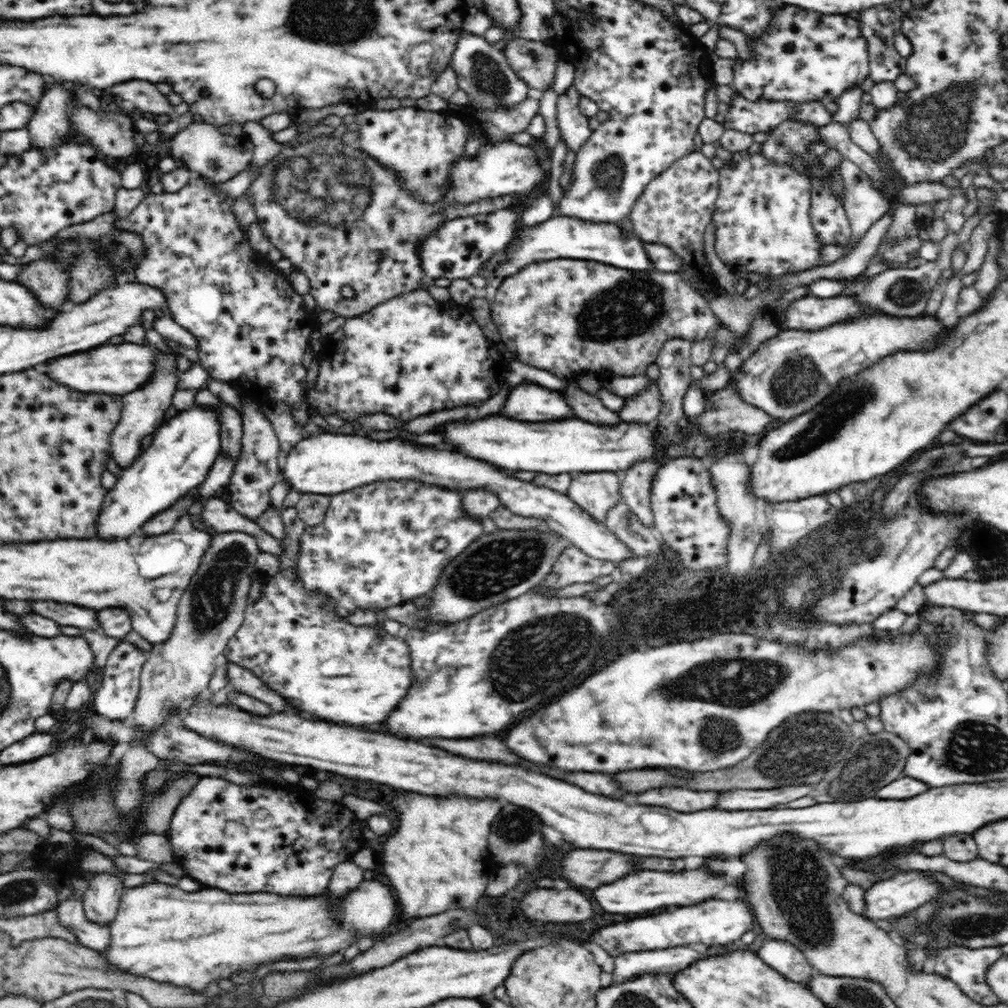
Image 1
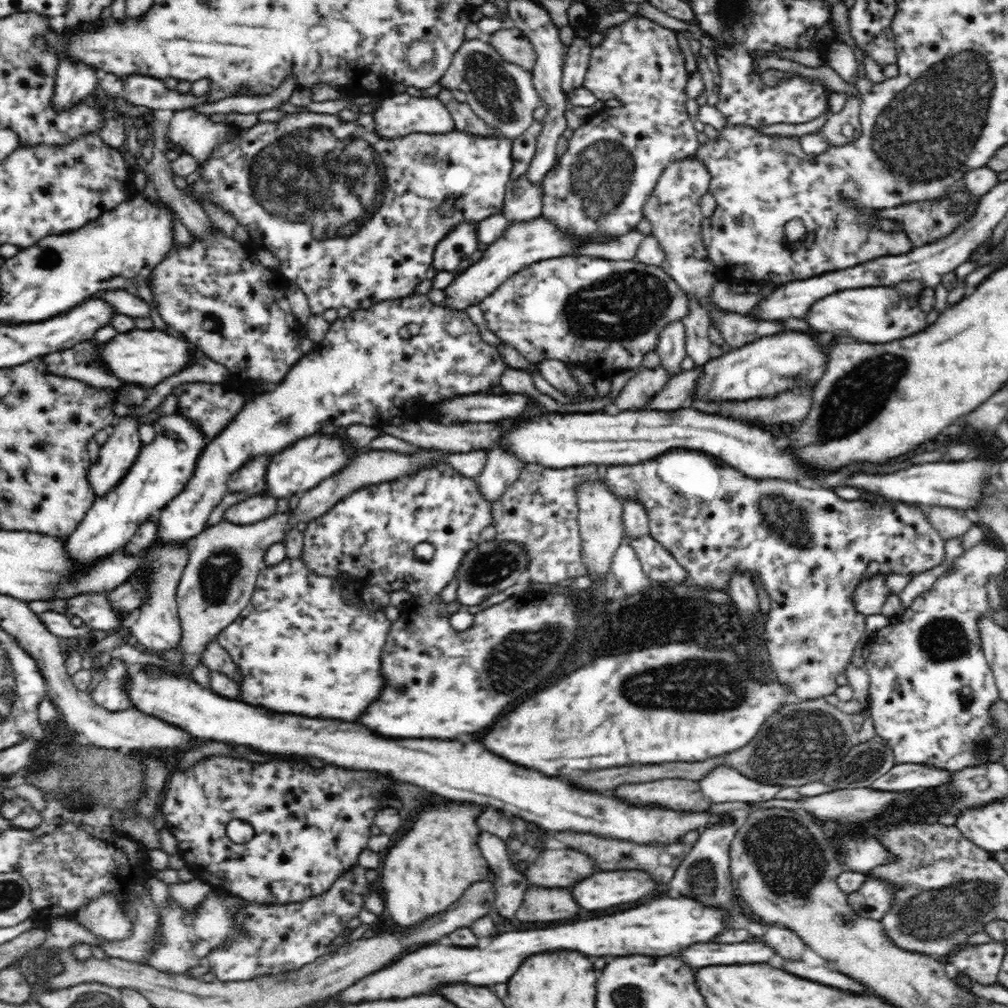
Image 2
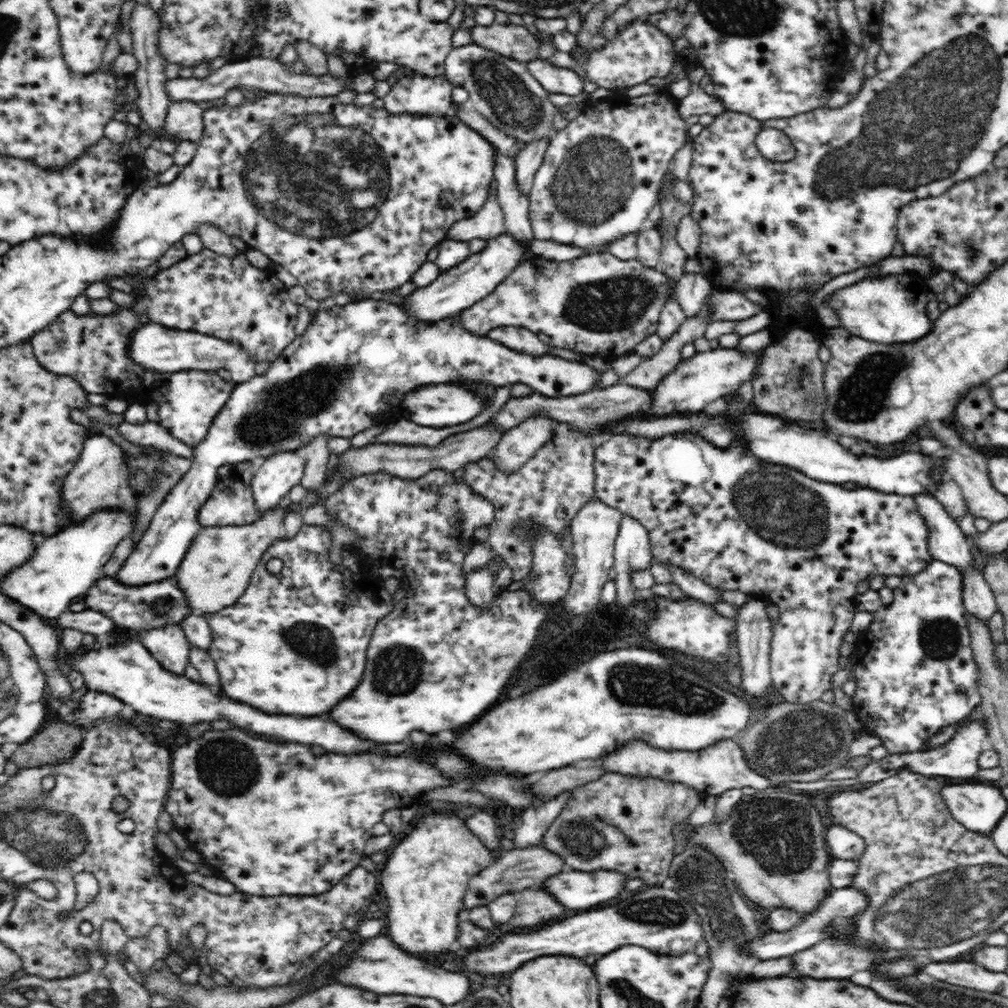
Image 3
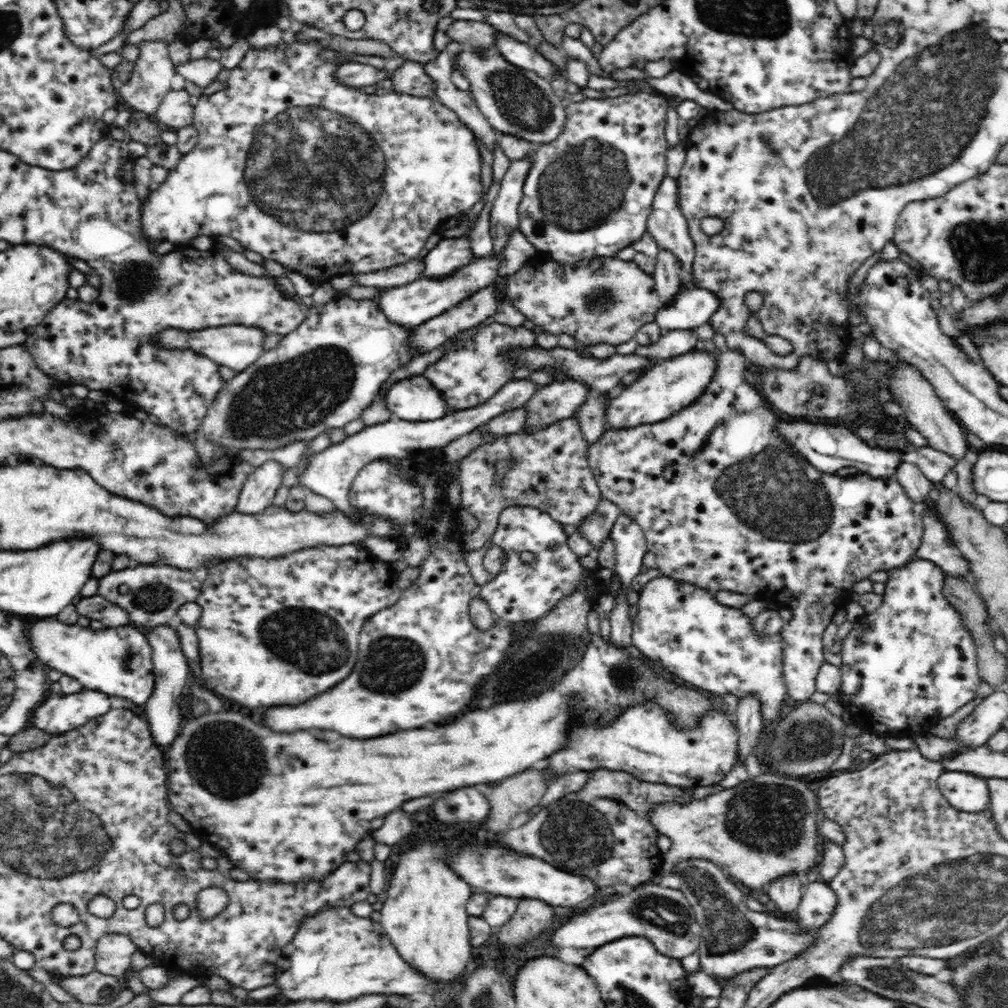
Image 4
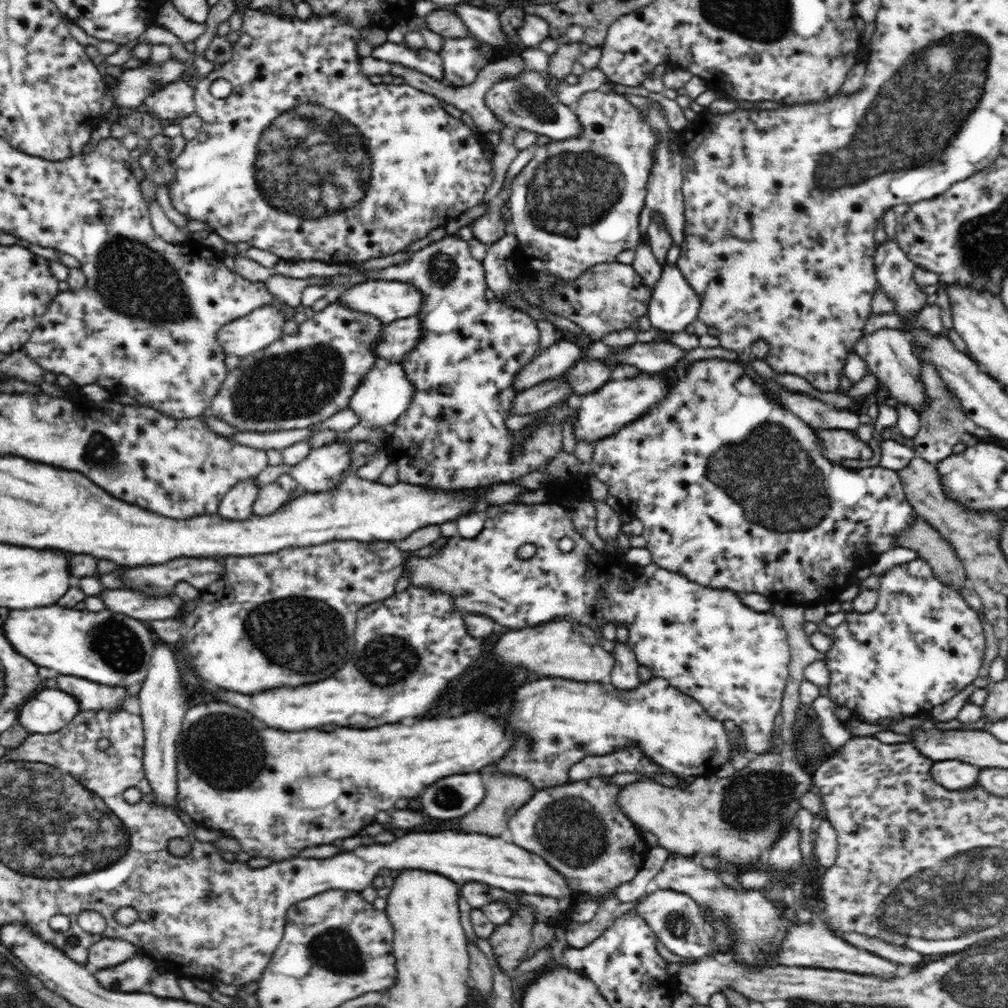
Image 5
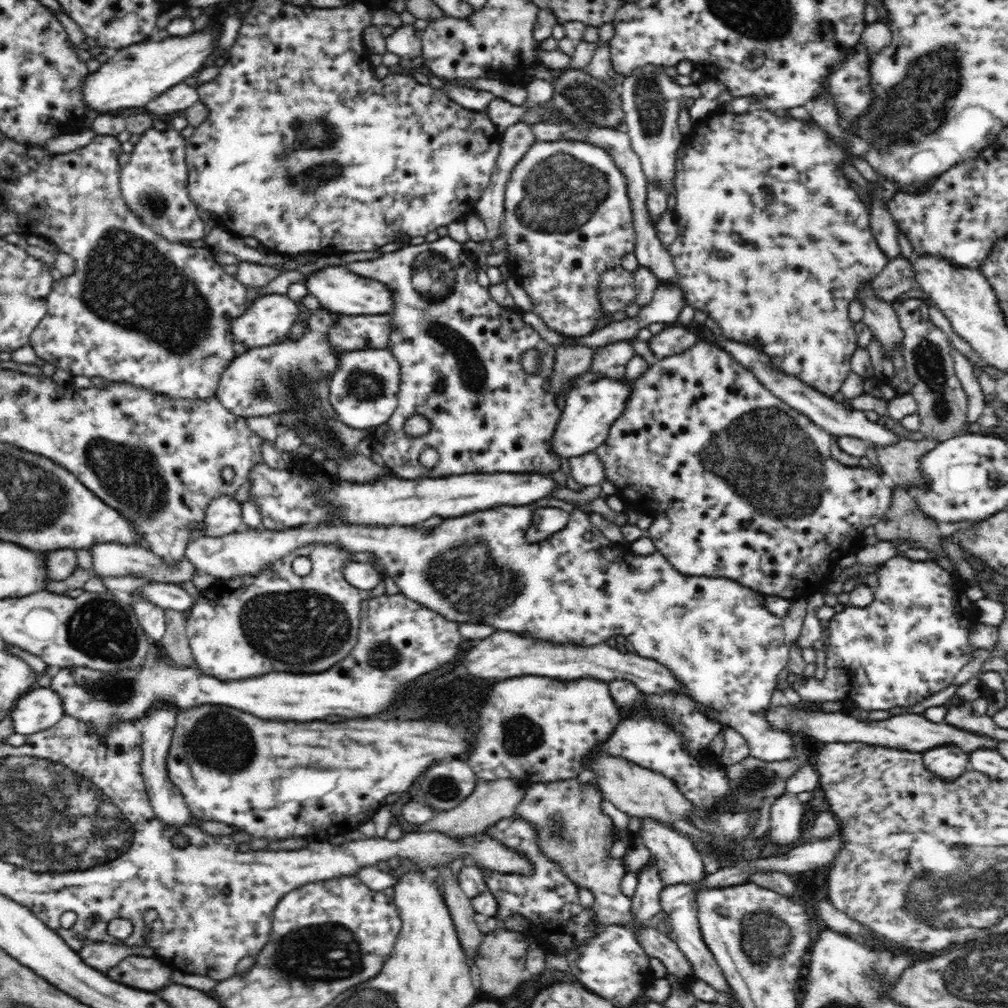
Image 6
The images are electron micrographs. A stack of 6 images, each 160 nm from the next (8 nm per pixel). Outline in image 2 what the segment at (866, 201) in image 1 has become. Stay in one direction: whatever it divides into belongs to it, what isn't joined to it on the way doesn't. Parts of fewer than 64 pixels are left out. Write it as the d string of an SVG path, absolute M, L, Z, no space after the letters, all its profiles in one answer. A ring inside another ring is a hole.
M854 94L845 102L845 109L828 115L828 120L821 128L822 137L825 137L830 147L850 145L861 136L859 119L861 101Z

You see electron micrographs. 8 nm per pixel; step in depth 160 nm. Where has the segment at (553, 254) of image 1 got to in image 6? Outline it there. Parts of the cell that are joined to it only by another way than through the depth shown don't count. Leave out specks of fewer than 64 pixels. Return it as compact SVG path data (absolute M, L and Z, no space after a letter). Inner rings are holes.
M329 265L310 275L304 284L308 294L319 300L320 308L331 313L346 316L372 316L374 314L388 315L394 310L394 295L390 289L376 280L366 279L348 271L344 265Z

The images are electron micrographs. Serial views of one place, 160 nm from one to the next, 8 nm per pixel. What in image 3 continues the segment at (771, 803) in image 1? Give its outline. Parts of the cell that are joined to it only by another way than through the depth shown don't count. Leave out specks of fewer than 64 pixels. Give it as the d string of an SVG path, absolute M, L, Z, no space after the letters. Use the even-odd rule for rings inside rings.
M722 738L720 742L702 748L700 751L676 751L660 752L653 746L648 746L644 742L630 742L618 748L620 752L614 752L612 756L604 758L602 762L594 762L612 773L622 773L633 777L662 779L673 783L682 783L695 788L702 796L720 796L726 790L732 788L746 788L751 786L756 790L766 790L773 786L773 782L768 780L761 773L756 772L746 761L744 750L736 744L735 739Z

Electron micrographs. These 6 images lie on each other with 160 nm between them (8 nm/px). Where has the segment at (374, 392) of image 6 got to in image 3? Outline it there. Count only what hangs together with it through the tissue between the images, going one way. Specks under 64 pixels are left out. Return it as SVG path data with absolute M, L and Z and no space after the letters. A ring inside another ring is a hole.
M428 384L420 386L404 396L402 408L406 419L419 424L420 426L432 426L440 428L444 426L454 426L464 424L476 418L482 410L486 410L489 404L484 401L482 395L472 393L457 384Z

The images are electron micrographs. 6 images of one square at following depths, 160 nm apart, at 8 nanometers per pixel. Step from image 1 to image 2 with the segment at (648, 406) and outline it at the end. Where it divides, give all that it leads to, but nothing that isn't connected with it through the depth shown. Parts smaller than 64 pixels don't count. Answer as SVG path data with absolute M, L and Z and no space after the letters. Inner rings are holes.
M663 366L658 368L642 368L636 371L636 374L626 382L624 388L620 391L620 394L616 396L613 404L619 410L619 412L632 411L646 411L648 408L648 402L656 396L663 388L664 385L670 380L671 374Z

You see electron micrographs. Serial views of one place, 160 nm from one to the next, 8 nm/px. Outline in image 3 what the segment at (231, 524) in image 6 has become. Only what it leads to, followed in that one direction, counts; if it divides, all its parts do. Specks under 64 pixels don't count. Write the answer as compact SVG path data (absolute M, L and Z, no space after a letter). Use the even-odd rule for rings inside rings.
M301 450L277 452L266 457L249 484L256 509L263 513L277 508L292 486L301 484L302 476L304 456Z

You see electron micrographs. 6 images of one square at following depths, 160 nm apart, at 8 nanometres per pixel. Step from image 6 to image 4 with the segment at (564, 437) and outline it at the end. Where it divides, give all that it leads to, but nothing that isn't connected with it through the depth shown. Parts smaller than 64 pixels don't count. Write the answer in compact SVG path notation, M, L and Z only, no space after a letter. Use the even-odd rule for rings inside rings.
M694 350L659 361L646 369L636 382L619 386L610 392L610 402L606 408L608 429L629 429L654 424L681 412L680 410L684 410L686 406L700 398L700 394L714 378L716 366L718 366L716 351L709 353L706 350Z

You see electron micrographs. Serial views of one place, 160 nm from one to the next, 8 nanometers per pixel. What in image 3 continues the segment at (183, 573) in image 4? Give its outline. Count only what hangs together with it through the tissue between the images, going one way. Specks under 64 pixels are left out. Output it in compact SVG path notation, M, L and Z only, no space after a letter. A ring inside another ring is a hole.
M102 576L87 591L84 596L85 608L97 610L114 621L116 627L134 629L138 632L162 628L170 624L179 624L190 614L199 614L199 610L187 605L181 588L172 585L169 578L164 578L154 584L144 586L124 586L116 577Z

